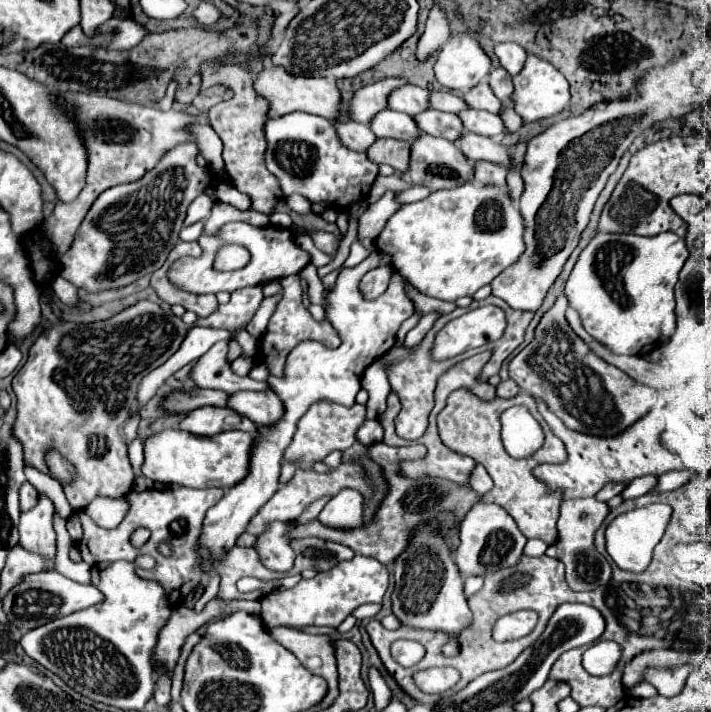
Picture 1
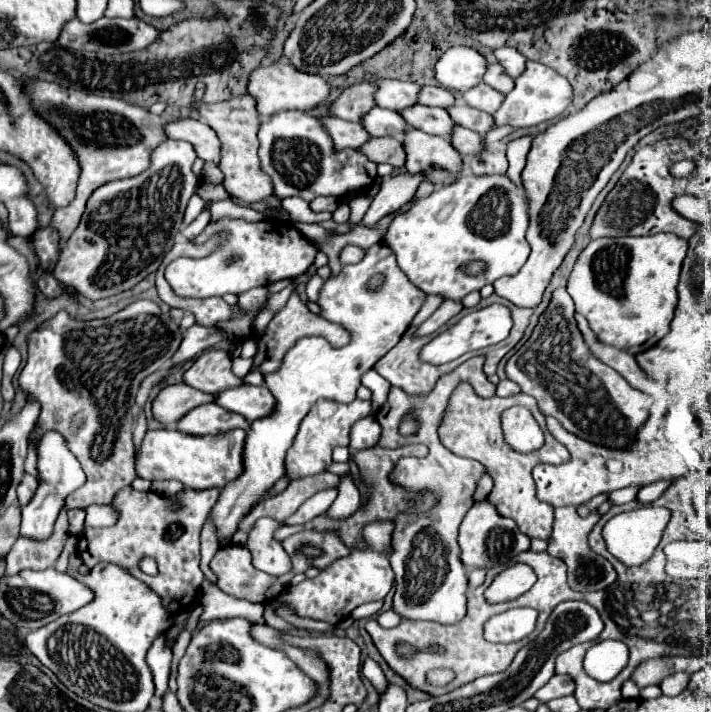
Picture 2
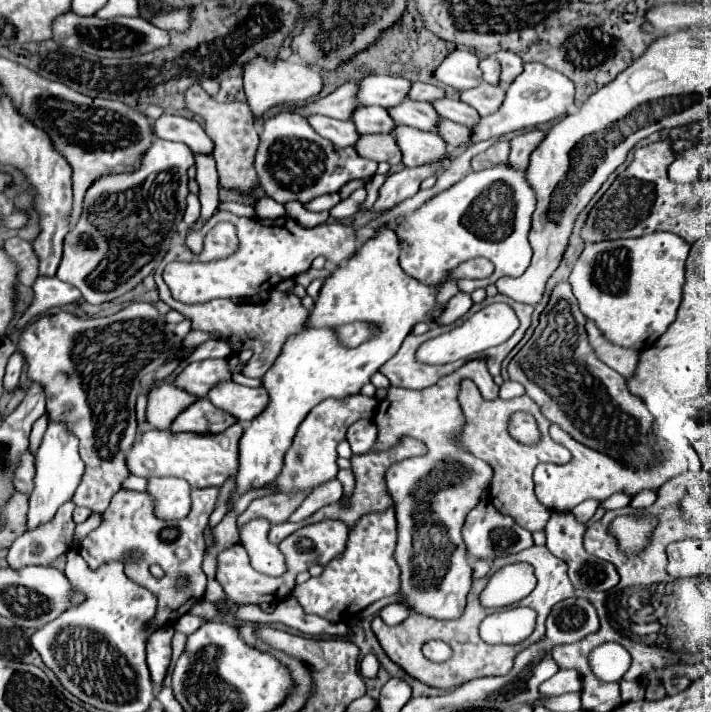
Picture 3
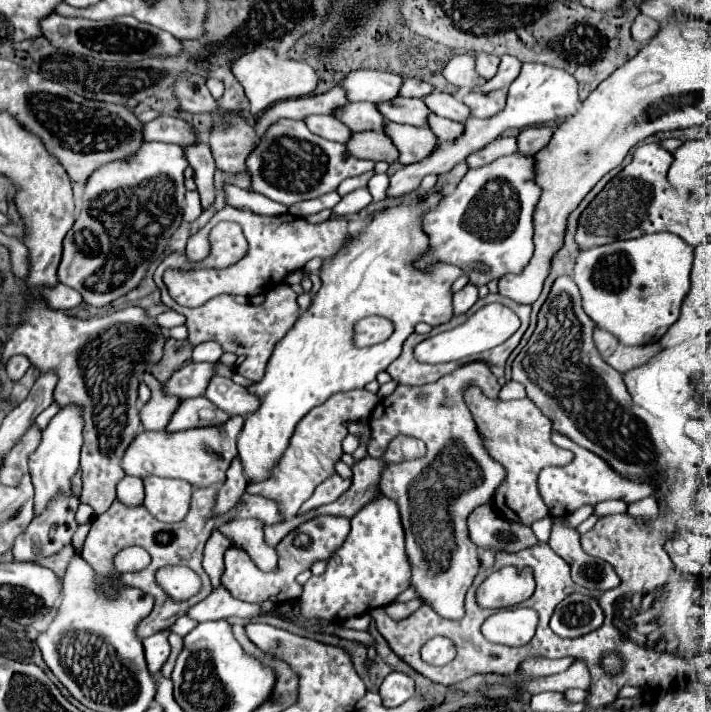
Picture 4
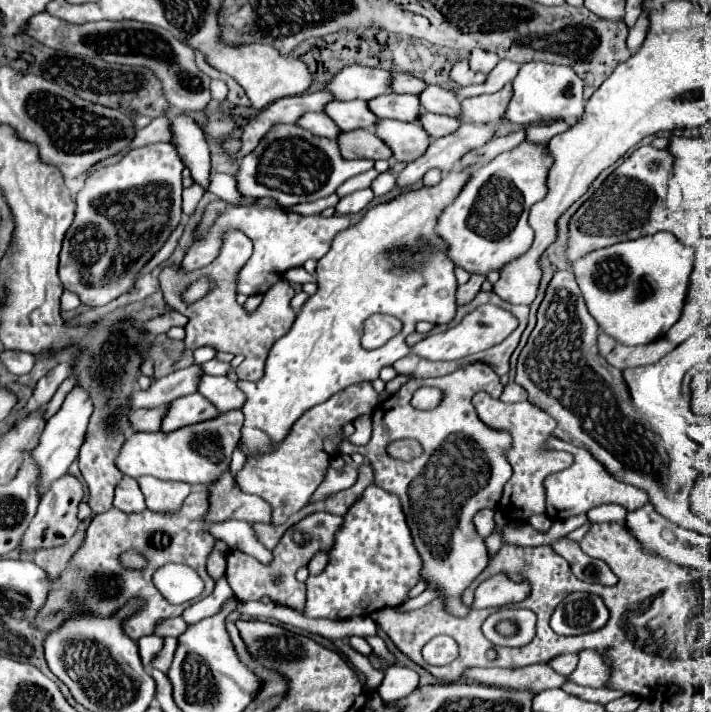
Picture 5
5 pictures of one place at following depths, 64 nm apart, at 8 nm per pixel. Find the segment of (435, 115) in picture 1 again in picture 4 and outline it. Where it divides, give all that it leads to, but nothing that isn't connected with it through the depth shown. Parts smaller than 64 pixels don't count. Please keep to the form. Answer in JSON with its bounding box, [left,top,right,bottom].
[376,96,430,126]

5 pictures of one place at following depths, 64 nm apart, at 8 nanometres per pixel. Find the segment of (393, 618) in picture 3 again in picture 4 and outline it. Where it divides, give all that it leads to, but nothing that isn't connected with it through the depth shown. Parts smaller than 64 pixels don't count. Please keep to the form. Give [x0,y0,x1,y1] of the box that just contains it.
[386,598,424,618]

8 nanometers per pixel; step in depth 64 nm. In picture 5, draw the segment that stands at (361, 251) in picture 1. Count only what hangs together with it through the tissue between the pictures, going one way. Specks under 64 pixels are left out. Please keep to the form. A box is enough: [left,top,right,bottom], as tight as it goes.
[182,198,350,296]

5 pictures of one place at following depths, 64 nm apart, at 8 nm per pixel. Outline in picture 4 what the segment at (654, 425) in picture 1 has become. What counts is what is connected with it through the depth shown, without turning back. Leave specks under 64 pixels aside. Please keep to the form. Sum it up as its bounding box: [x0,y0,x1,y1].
[538,432,652,518]

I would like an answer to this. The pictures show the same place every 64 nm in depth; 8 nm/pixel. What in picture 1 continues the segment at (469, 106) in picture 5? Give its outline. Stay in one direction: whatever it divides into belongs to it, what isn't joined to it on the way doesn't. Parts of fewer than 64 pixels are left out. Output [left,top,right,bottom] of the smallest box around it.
[464,80,500,114]

